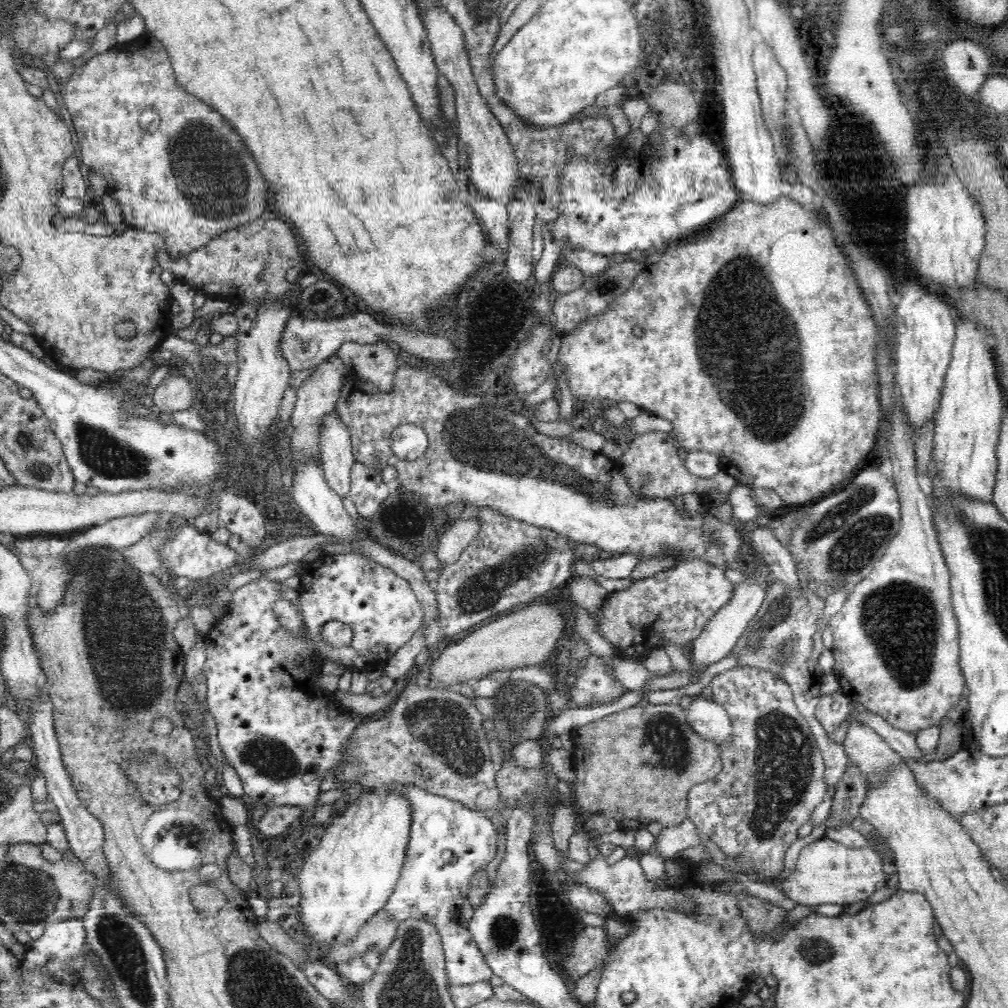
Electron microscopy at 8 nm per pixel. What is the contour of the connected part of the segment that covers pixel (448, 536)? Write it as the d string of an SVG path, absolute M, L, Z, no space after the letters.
M479 516L467 520L457 520L439 540L437 557L440 567L448 567L454 564L476 538L480 527Z

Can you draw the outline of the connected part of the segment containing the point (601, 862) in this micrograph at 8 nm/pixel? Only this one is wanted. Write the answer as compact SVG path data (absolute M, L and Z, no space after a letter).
M600 854L598 859L590 863L584 871L579 874L574 873L574 877L578 884L595 888L605 898L608 898L617 916L638 912L638 910L652 910L652 908L670 910L670 908L678 908L678 906L690 914L694 912L694 907L690 907L690 903L682 897L682 893L672 889L662 889L660 885L648 881L639 860L631 855L627 855L620 862L616 862L614 866L608 866L605 857Z

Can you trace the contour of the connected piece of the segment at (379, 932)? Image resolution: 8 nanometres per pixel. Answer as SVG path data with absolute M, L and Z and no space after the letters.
M390 782L382 788L385 794L394 793L408 801L412 810L412 826L409 838L408 862L403 865L399 881L388 902L371 918L359 932L355 941L338 945L320 954L324 962L335 968L342 960L350 960L370 946L386 952L392 944L398 924L408 918L427 918L439 930L443 944L445 971L449 982L471 985L489 982L492 969L484 960L467 928L459 923L462 904L470 890L470 876L478 868L487 867L498 852L498 833L492 821L480 812L466 808L462 803L428 792L415 784Z

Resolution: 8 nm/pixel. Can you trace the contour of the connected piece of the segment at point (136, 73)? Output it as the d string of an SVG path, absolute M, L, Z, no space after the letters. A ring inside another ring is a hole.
M145 32L129 43L118 43L110 52L96 55L78 67L61 91L76 129L75 141L82 149L81 162L105 178L106 194L120 205L120 221L126 222L130 229L164 237L169 255L177 258L187 257L228 231L258 220L270 208L270 192L252 152L236 130L224 122L212 106L186 92L174 74L164 45ZM144 111L156 111L161 117L160 126L153 134L144 132L139 124Z

